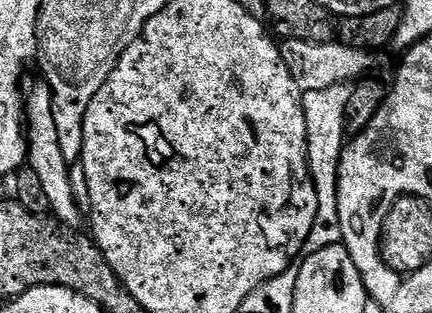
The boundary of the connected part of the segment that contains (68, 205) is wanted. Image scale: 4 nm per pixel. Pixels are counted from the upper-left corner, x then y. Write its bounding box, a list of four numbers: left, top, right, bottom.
[25,84,81,228]

